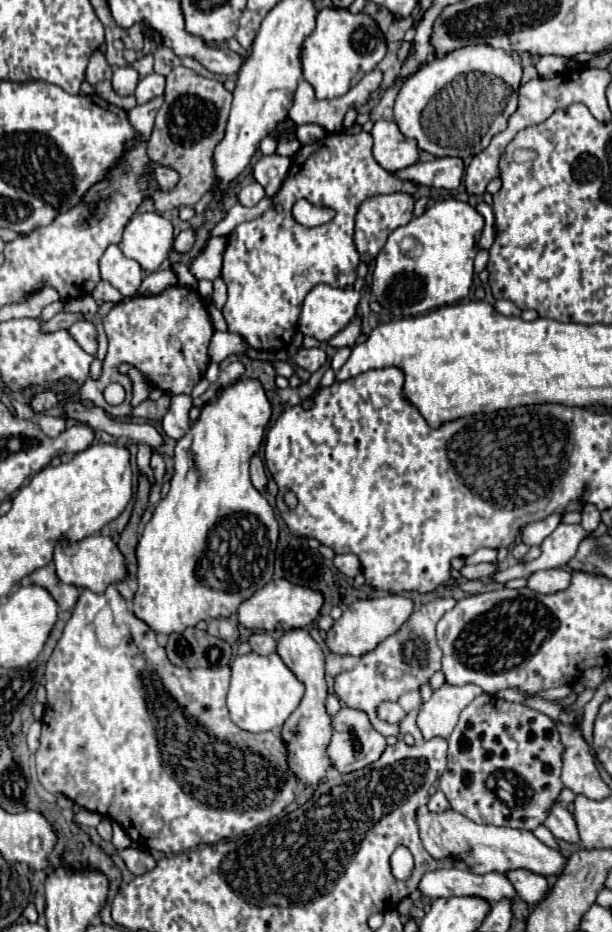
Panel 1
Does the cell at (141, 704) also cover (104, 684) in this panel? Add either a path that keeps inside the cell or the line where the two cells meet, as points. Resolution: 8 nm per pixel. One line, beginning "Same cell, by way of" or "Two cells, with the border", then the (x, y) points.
Same cell, by way of (123, 696)

